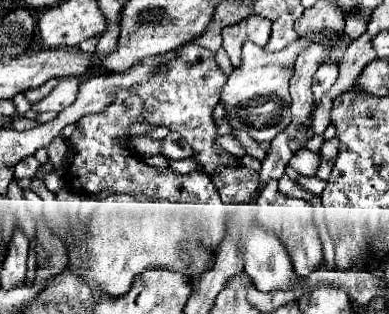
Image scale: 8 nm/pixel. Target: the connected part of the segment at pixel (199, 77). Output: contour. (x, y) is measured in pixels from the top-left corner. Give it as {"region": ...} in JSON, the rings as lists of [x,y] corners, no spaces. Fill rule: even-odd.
{"region":[[[186,43],[176,53],[176,57],[160,65],[148,81],[132,87],[144,101],[144,121],[152,125],[164,125],[170,131],[180,133],[188,141],[188,145],[196,151],[194,159],[202,163],[204,173],[212,173],[216,167],[238,163],[234,155],[226,153],[214,143],[218,135],[212,119],[212,109],[220,101],[218,93],[224,81],[226,81],[226,75],[218,67],[214,53],[196,43]]]}

